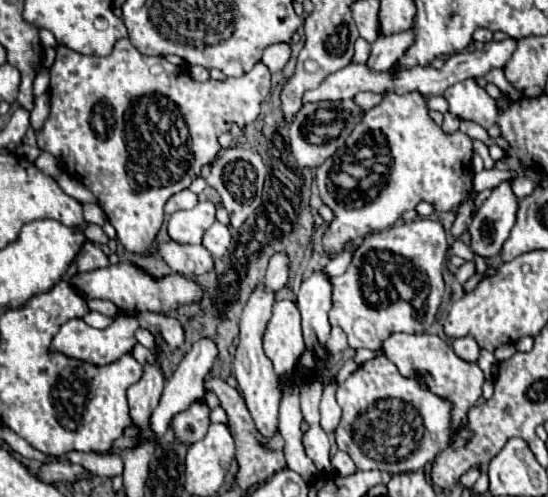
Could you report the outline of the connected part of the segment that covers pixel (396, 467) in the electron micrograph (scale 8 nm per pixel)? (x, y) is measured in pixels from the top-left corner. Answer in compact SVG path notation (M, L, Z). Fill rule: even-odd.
M384 355L362 363L336 391L336 401L342 407L342 419L334 431L336 445L340 451L346 451L358 469L380 469L394 473L418 471L434 459L436 453L448 447L452 437L452 403L440 399L424 387L418 377L404 377Z

